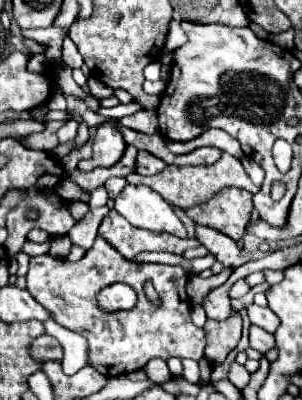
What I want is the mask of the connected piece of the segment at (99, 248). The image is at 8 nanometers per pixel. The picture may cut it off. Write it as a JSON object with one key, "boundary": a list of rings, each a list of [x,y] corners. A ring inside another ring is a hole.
{"boundary":[[[96,237],[92,249],[88,249],[86,255],[76,263],[56,259],[52,255],[32,257],[26,279],[26,289],[30,291],[30,295],[54,315],[56,323],[88,339],[90,365],[106,377],[144,369],[144,365],[154,357],[160,357],[164,361],[170,357],[190,357],[198,361],[204,355],[204,331],[192,323],[190,299],[184,293],[188,273],[178,265],[134,263],[132,259],[124,259],[104,237]],[[146,279],[152,279],[154,289],[160,297],[160,305],[154,305],[146,297]],[[118,281],[130,285],[138,293],[136,307],[130,311],[100,309],[96,299],[98,293]]]}

